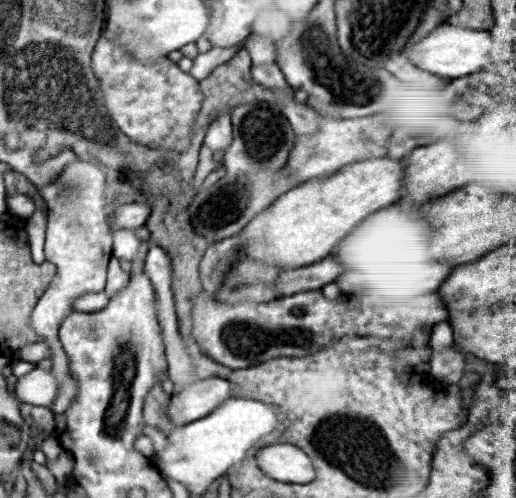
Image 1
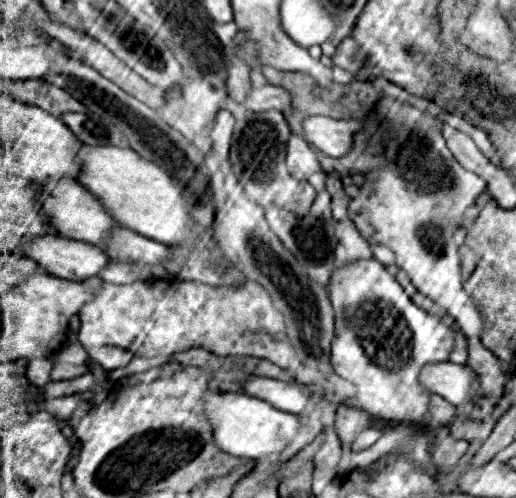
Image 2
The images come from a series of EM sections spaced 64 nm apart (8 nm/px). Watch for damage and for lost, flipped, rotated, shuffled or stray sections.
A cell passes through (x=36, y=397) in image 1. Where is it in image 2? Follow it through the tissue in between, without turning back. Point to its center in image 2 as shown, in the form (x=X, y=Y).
(x=449, y=381)

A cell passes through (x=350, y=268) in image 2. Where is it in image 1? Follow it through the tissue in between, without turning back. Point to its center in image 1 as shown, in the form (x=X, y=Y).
(x=117, y=355)

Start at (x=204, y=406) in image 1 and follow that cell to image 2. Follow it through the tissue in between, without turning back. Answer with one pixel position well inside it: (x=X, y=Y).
(x=288, y=399)

